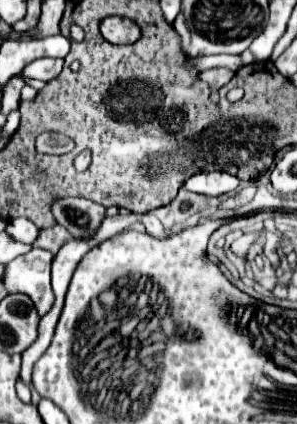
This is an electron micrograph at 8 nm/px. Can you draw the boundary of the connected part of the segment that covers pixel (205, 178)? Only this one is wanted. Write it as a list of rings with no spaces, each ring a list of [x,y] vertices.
[[[211,171],[211,173],[199,173],[193,175],[191,179],[187,179],[185,187],[193,193],[203,193],[203,195],[211,195],[211,197],[219,197],[223,193],[231,193],[235,191],[239,185],[239,179],[229,175],[229,173],[221,173],[221,171]]]

